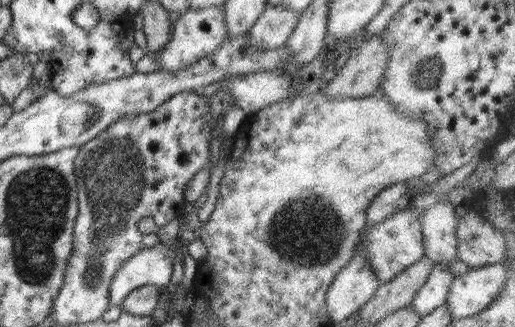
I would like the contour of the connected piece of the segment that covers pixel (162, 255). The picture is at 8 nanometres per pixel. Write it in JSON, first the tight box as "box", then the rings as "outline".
{"box":[109,243,176,307],"outline":[[[157,243],[128,258],[115,273],[109,287],[109,304],[120,307],[125,297],[136,288],[153,285],[161,287],[170,282],[175,262],[176,246]]]}

